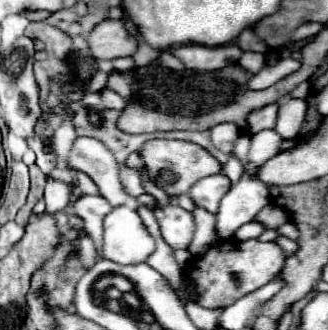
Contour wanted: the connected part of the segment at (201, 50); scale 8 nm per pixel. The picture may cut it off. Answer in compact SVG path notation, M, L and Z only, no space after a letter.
M189 44L189 46L179 46L173 52L185 64L185 68L191 70L219 70L227 64L235 64L243 54L241 48L235 44L219 46L219 48Z

